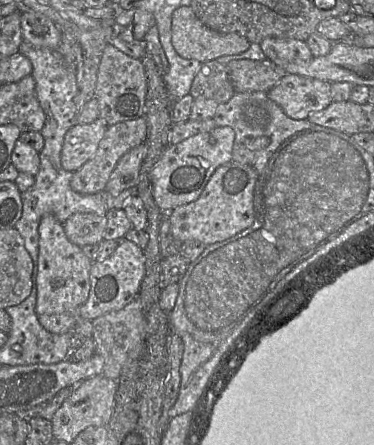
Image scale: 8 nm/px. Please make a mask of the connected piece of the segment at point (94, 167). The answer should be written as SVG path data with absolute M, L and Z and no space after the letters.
M145 117L108 126L94 156L77 171L73 172L70 181L71 188L80 194L94 194L105 190L111 173L120 158L138 145L145 143L147 122Z

